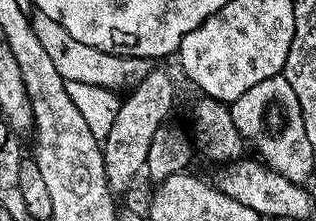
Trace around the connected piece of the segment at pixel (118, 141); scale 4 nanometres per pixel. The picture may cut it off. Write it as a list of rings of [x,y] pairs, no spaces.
[[[156,67],[150,75],[146,75],[146,79],[142,79],[142,83],[136,85],[135,89],[121,100],[113,126],[102,140],[106,175],[113,190],[124,189],[128,181],[134,180],[139,173],[141,176],[150,151],[150,139],[154,139],[154,131],[158,131],[161,125],[169,120],[168,112],[172,109],[172,96],[175,93],[171,75],[166,70]]]

